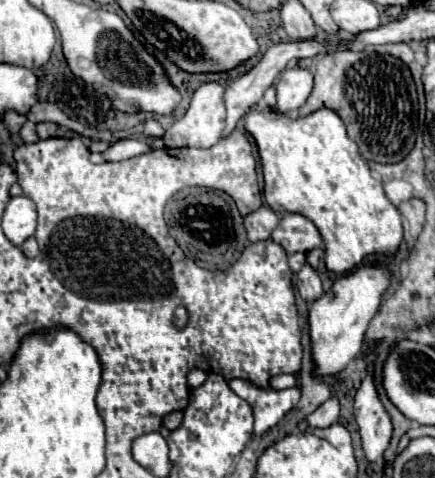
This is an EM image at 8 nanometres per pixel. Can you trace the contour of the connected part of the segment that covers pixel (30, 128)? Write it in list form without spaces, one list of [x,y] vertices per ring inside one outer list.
[[[30,119],[24,123],[24,127],[20,129],[20,133],[24,135],[24,137],[22,137],[24,143],[36,143],[36,141],[40,141],[40,137],[38,137],[38,133],[36,133],[36,123],[30,121]]]

